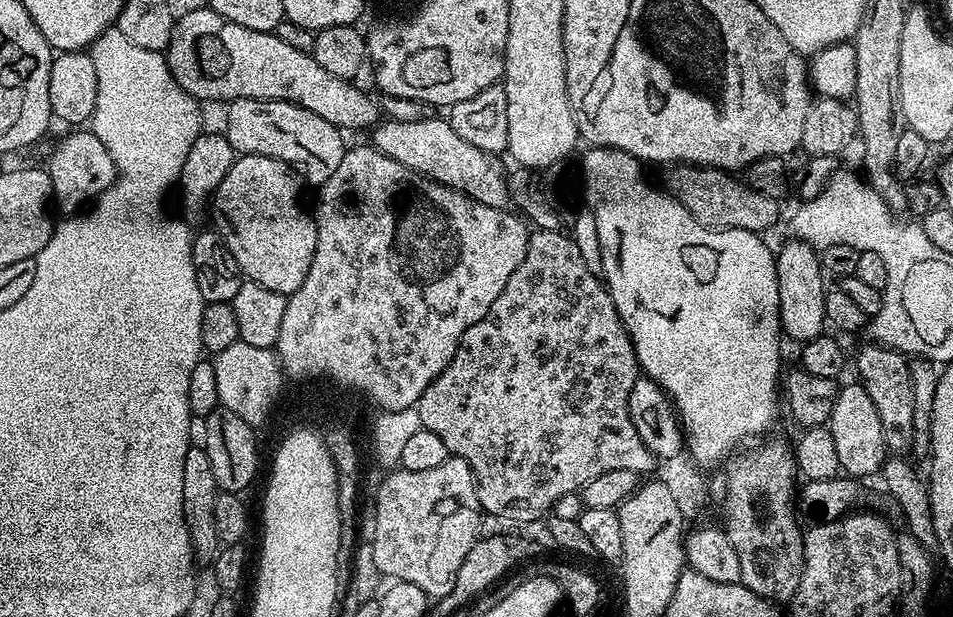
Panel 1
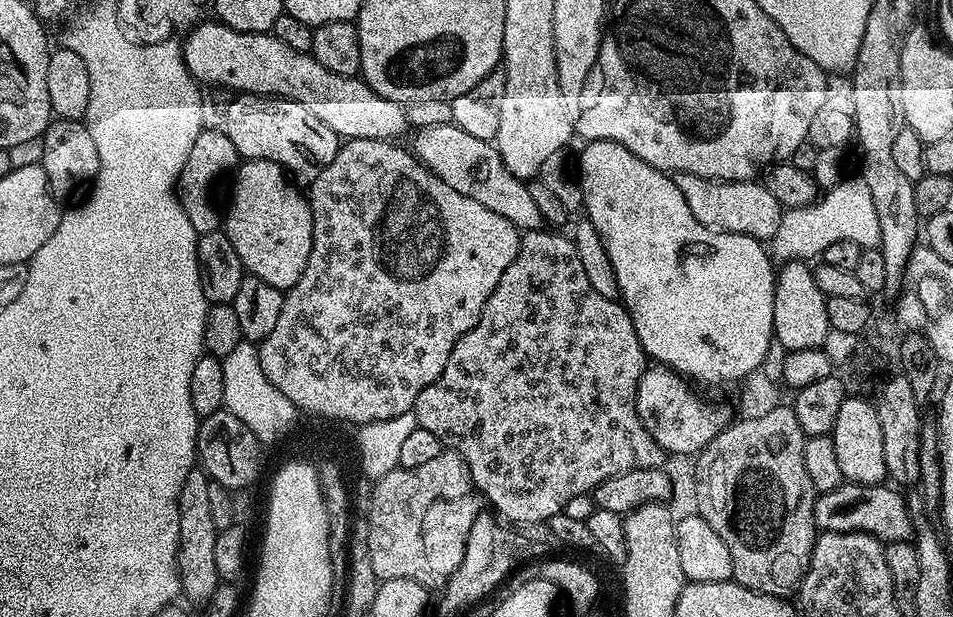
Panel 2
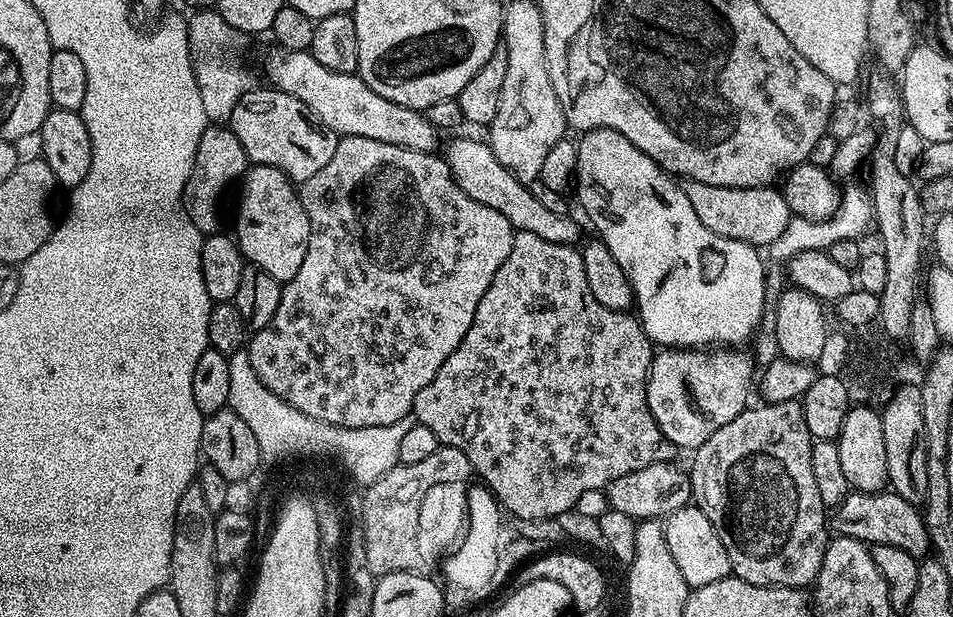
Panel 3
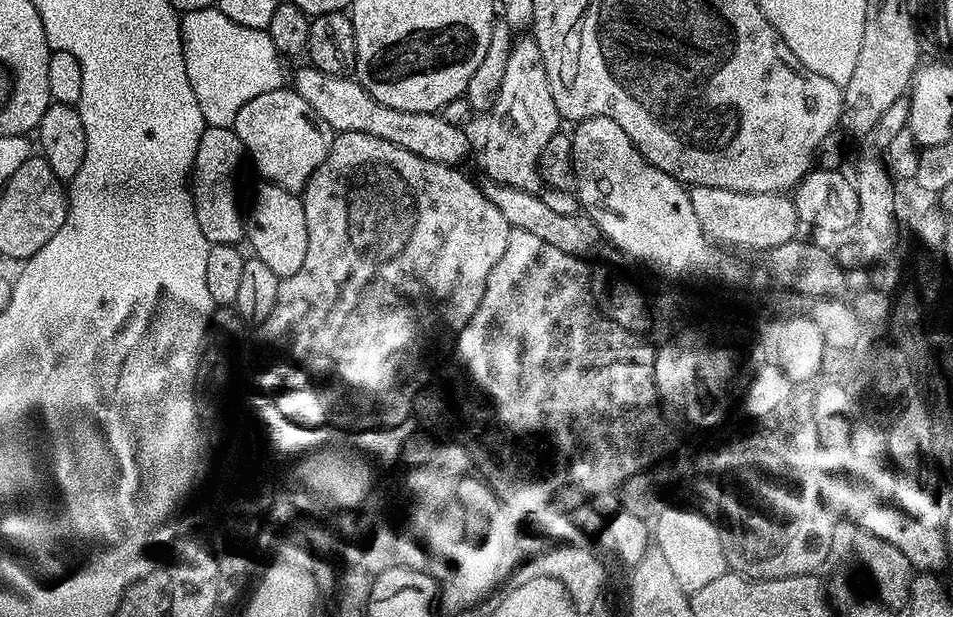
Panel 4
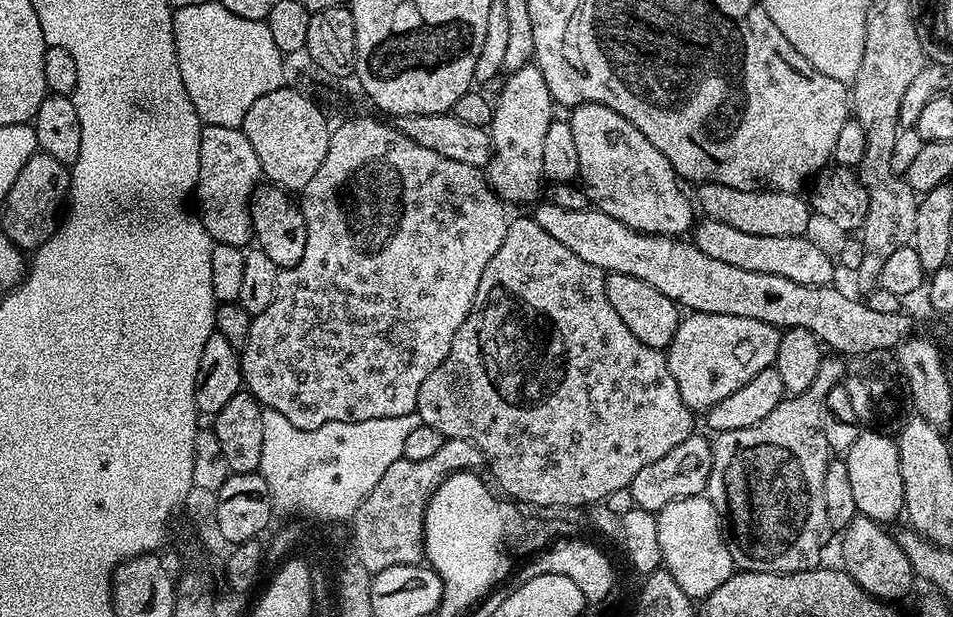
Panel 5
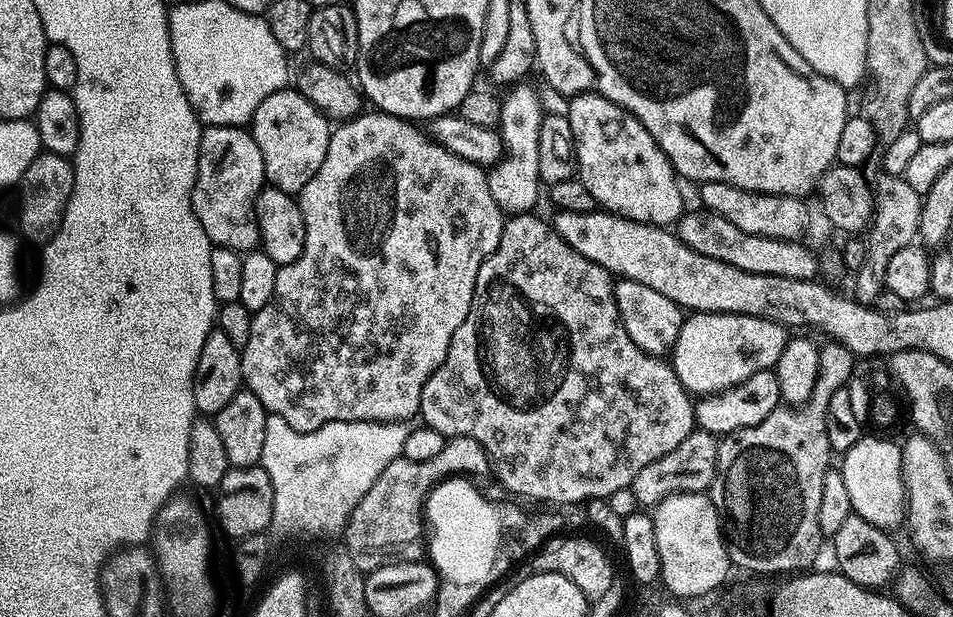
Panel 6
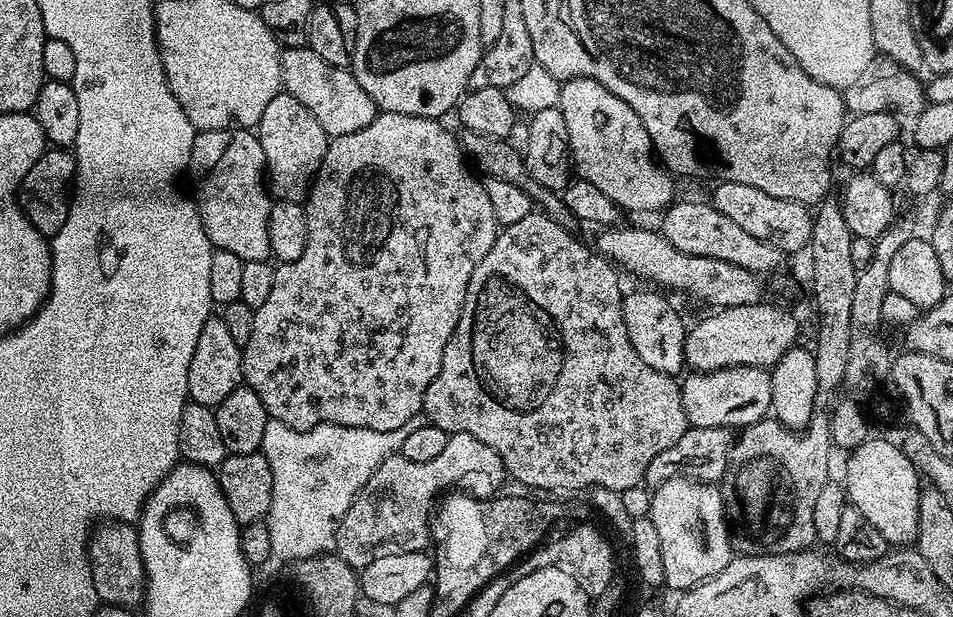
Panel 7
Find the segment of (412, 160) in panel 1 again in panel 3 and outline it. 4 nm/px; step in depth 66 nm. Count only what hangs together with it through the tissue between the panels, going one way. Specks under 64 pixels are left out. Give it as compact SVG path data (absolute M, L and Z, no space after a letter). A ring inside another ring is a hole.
M459 136L452 138L457 138L457 140L449 142L448 149L442 152L442 159L447 164L454 182L466 195L474 198L474 202L482 202L486 206L490 206L490 210L498 210L498 214L502 214L502 218L506 218L506 222L510 222L516 232L538 234L538 238L546 238L546 242L570 245L577 243L576 239L580 236L580 224L578 221L572 220L573 217L571 215L554 214L542 202L538 202L538 198L532 192L531 187L522 183L518 178L514 178L514 174L510 174L510 170L506 170L506 166L502 166L502 162L498 162L498 158L494 158L494 150L491 144L483 139L480 139L481 141L471 140L468 136Z

